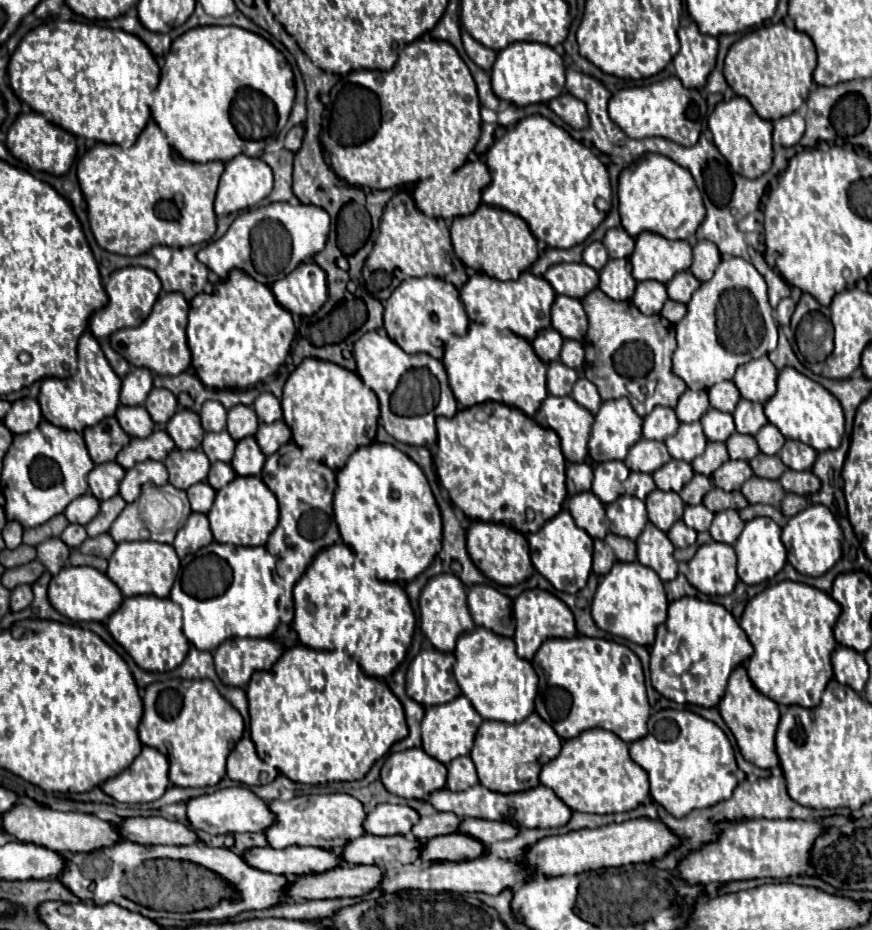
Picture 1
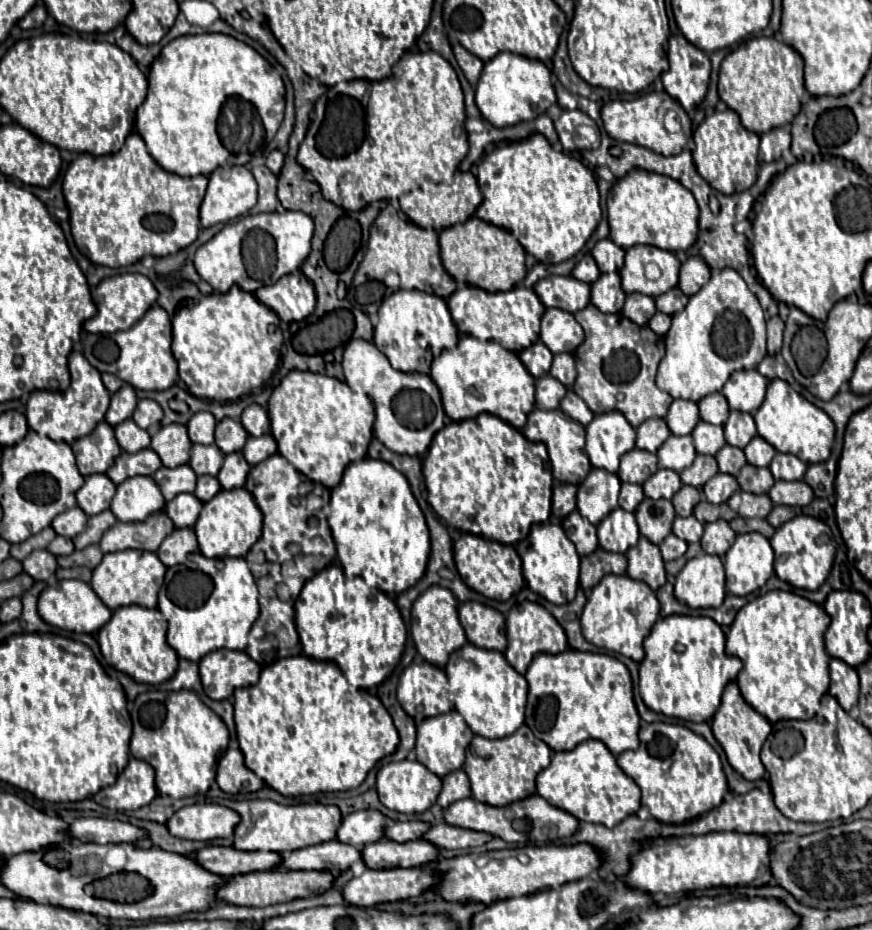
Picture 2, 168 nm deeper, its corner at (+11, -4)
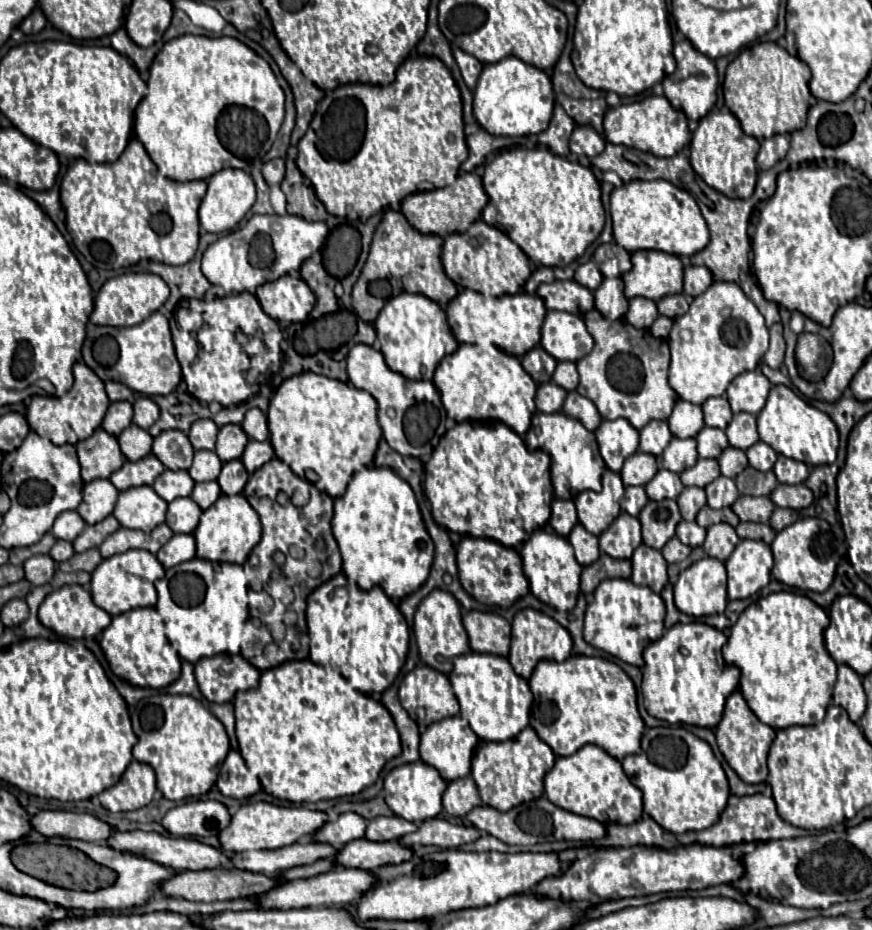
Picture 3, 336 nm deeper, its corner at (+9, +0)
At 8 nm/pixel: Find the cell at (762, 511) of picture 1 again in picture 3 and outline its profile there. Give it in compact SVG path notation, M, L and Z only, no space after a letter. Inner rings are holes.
M739 522L739 526L735 530L737 530L739 538L763 540L767 544L771 544L773 538L775 538L775 530L767 524L761 524L761 522Z

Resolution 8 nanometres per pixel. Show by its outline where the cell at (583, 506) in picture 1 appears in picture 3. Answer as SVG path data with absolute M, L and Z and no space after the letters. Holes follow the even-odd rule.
M575 524L571 534L567 536L571 546L575 548L575 556L577 556L577 562L581 566L587 566L591 562L595 562L599 556L601 556L601 550L599 550L599 542L597 542L597 536L587 532L583 524Z

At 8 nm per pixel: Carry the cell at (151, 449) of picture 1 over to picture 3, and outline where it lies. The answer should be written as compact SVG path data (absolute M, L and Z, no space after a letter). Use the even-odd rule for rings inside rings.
M149 454L137 462L125 460L123 466L111 474L109 480L117 490L127 490L131 486L143 486L143 484L151 486L163 470L165 466L153 454Z

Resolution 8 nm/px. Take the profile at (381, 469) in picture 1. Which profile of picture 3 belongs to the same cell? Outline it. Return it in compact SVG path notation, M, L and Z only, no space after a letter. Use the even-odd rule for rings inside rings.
M363 466L353 474L345 494L335 498L333 536L342 558L340 572L347 576L347 580L355 582L363 590L371 590L371 586L381 586L393 602L399 602L407 594L415 592L425 582L431 570L434 543L425 530L421 510L411 486L403 482L403 478L399 478L399 474L395 474L393 470L379 466Z

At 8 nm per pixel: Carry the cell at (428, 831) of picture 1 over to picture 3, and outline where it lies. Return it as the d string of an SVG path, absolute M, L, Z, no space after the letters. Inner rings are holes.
M379 816L379 818L369 820L365 838L367 838L367 840L373 840L373 842L401 840L405 834L415 832L415 830L417 830L417 826L415 826L413 822L403 820L403 818L399 818L399 816L391 816L391 818Z

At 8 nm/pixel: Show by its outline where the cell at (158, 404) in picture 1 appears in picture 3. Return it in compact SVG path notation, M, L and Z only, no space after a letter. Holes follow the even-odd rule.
M147 396L137 398L137 400L133 402L133 408L135 408L135 412L133 412L133 422L135 422L137 426L141 426L143 430L147 430L147 428L159 418L159 406L157 406L151 398L147 398Z

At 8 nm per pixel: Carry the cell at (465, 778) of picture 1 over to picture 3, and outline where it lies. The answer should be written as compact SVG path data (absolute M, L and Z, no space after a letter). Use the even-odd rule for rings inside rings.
M471 776L449 782L443 794L443 808L451 816L465 816L469 810L473 810L479 804L481 804L481 798Z

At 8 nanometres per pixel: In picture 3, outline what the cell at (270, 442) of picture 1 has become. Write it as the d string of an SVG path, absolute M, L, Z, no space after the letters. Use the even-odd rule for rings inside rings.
M249 440L247 450L241 456L241 462L247 466L249 472L255 472L259 466L263 466L265 462L269 462L275 456L275 450L271 446L269 440L265 442L257 442L257 440Z

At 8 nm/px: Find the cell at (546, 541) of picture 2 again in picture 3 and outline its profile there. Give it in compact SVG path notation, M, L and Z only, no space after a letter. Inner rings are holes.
M551 526L535 530L527 542L519 548L521 560L523 560L523 572L529 580L531 592L545 604L557 608L557 610L573 610L579 594L579 576L583 566L577 562L575 552L571 550L571 544L565 536L555 534Z

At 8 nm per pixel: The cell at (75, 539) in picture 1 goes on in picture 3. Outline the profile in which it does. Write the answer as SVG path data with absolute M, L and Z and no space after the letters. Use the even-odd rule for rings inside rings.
M57 540L57 542L55 542L55 546L53 546L53 548L51 548L51 552L49 552L49 556L51 556L53 560L57 560L57 562L63 562L63 560L71 558L73 554L75 554L73 544L71 544L71 542L67 542L67 540Z

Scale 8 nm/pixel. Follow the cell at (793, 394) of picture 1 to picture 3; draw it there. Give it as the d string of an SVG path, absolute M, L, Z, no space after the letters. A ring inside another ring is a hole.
M773 386L767 398L765 408L757 416L759 436L765 444L769 444L777 454L783 454L787 458L821 466L831 464L837 458L837 446L839 446L839 434L835 422L815 406L809 406L805 400L801 400L791 388L787 386Z

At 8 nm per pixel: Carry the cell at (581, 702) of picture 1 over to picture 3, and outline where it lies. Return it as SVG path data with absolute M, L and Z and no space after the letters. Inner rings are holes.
M569 656L563 662L541 660L531 678L531 726L557 756L571 756L585 744L597 744L613 758L639 754L645 724L637 708L633 680L611 660L601 656Z

